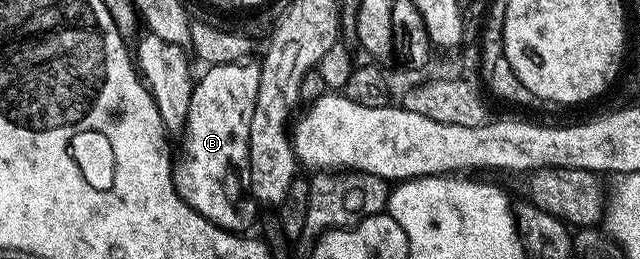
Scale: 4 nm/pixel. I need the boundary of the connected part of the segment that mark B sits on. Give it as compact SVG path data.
M239 62L235 64L211 64L202 77L197 77L192 98L188 106L188 118L184 129L186 136L186 160L173 165L174 185L192 210L211 220L216 226L228 232L241 233L254 219L259 219L259 205L253 195L248 194L248 184L244 177L250 166L250 127L252 114L256 110L258 79L262 73L257 63Z

